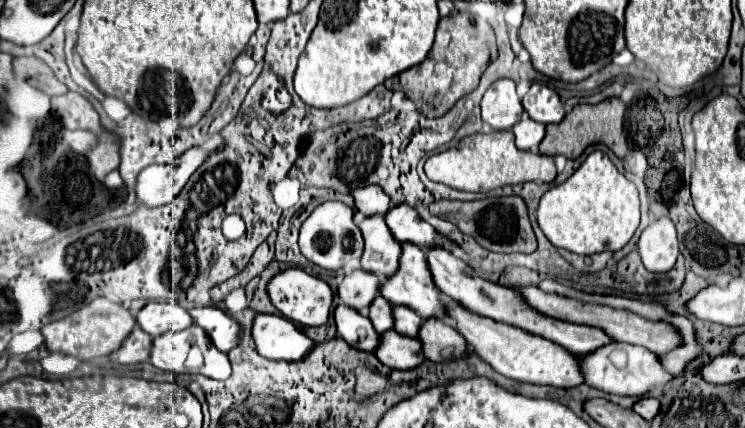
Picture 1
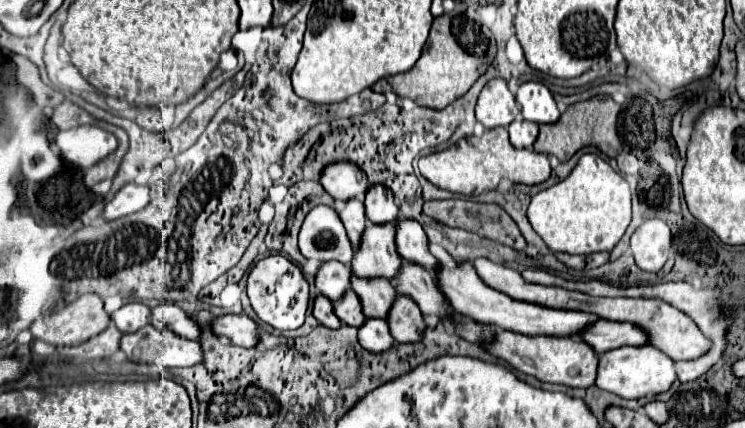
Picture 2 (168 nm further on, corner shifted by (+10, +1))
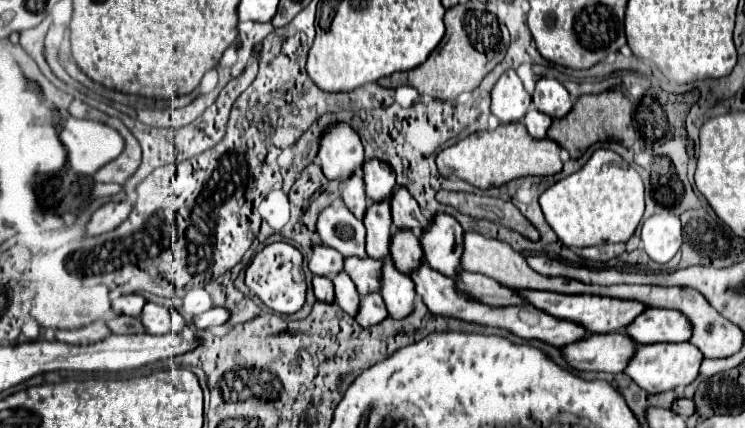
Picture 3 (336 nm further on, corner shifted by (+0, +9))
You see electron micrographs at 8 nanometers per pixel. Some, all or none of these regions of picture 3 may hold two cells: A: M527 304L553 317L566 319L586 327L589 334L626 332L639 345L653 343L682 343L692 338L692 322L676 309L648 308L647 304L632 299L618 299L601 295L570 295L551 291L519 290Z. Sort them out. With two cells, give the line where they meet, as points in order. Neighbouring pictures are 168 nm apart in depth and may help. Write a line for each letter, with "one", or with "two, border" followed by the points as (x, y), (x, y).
A: two, border (649, 308), (641, 312), (625, 328), (625, 331)

